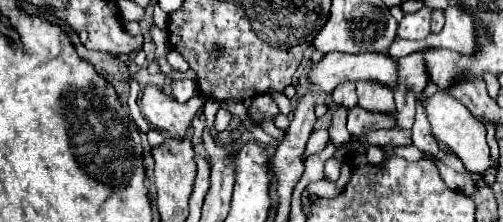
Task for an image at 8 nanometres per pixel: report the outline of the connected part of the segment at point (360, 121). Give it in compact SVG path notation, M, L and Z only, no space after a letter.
M355 106L349 110L347 116L347 130L353 136L361 136L369 130L379 130L379 128L395 128L395 118L387 116L387 114L371 114L365 112L363 108Z

